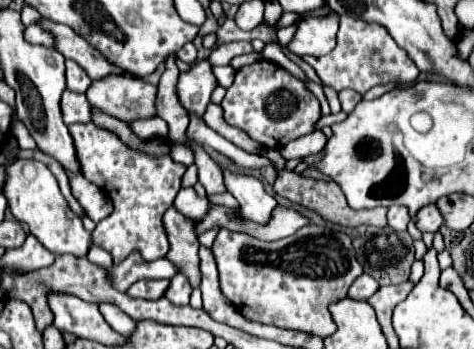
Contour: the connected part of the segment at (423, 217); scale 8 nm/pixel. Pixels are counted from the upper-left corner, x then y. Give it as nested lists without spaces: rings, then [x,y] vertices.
[[[433,204],[423,206],[423,208],[415,214],[415,226],[417,226],[421,232],[437,232],[441,224],[443,224],[443,218],[441,218],[437,206],[433,206]]]

